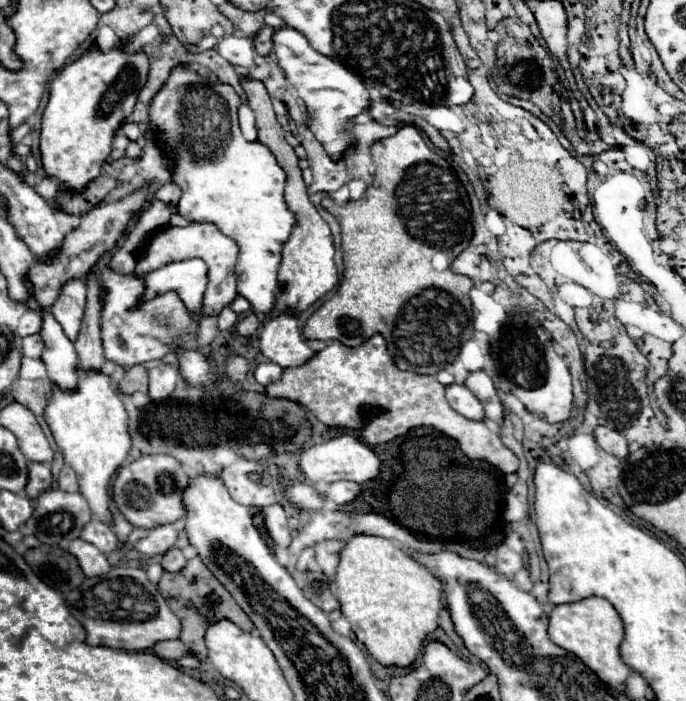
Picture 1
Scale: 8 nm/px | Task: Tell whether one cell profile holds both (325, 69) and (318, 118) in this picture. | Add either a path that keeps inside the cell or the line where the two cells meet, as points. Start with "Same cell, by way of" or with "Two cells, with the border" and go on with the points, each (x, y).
Same cell, by way of (351, 94), (344, 99), (327, 105)

